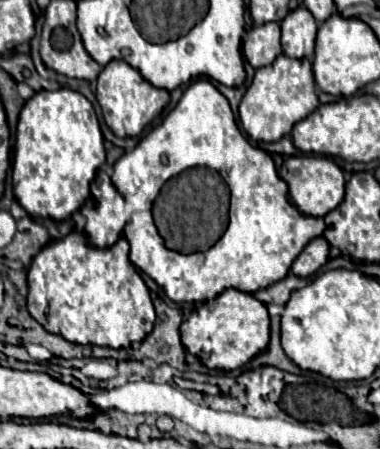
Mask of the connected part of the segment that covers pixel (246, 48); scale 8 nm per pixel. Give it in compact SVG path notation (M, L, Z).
M265 23L253 27L243 39L243 55L253 69L271 65L277 55L281 55L281 29L279 23Z

